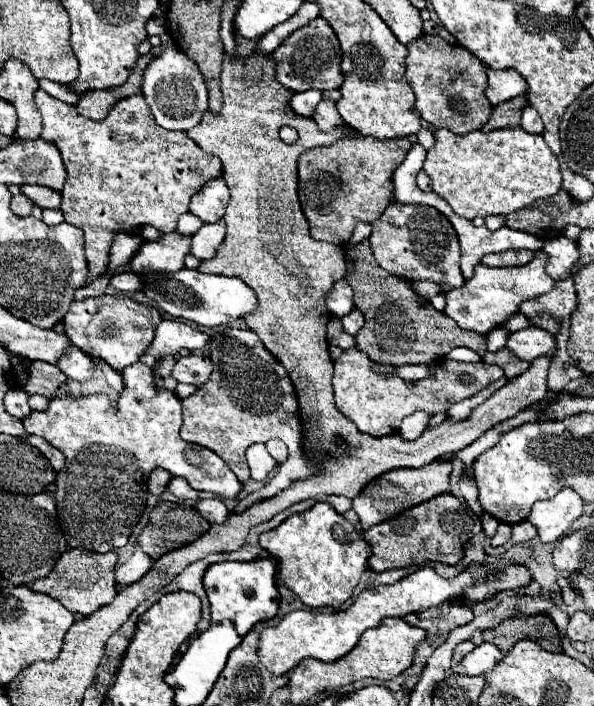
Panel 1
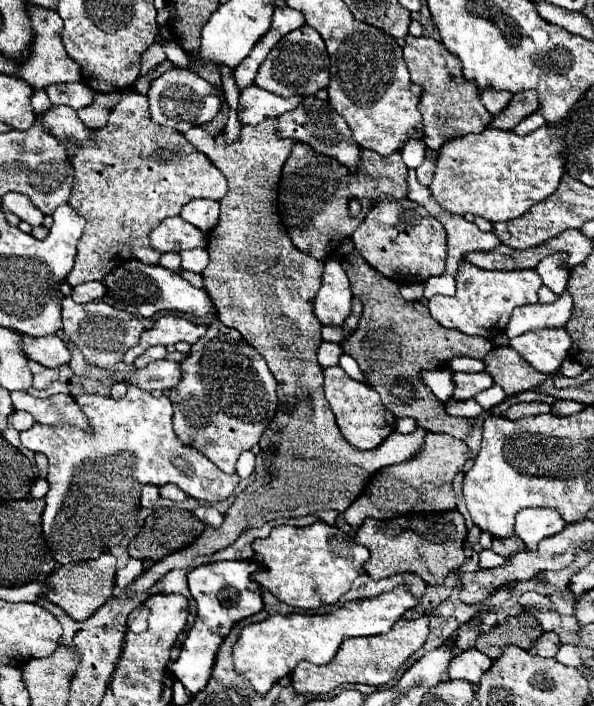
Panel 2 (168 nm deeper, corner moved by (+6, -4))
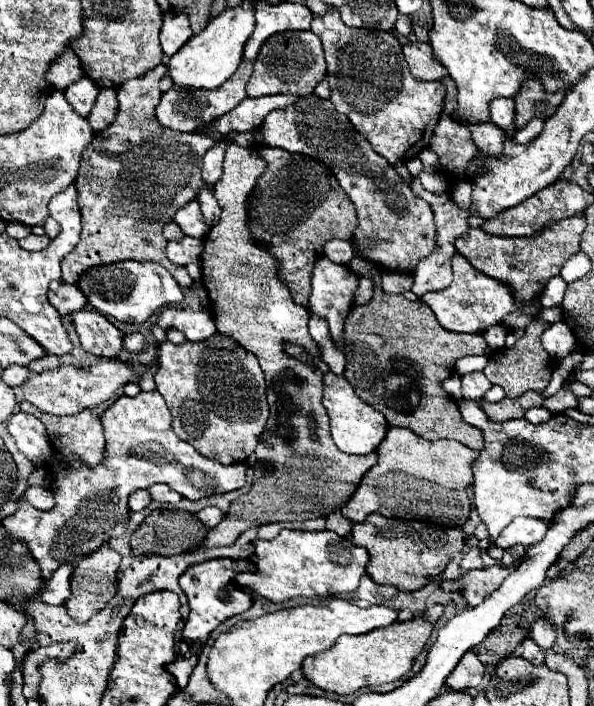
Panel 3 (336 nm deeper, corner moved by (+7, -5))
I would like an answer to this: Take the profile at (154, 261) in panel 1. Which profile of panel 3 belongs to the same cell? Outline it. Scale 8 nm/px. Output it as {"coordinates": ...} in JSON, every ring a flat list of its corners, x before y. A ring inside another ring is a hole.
{"coordinates":[[181,238,171,240,167,244,167,258,177,266,187,266,191,262,199,262,203,252,203,240,199,238]]}

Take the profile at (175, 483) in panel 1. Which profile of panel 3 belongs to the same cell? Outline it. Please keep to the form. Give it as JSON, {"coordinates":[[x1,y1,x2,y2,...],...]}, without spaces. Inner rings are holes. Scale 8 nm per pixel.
{"coordinates":[[153,484,153,486,149,488,149,494,151,494,151,498,157,500,157,502,171,502,171,504,175,504,175,502,181,500,181,494,177,494,177,492,175,492,173,488,169,488,167,484]]}

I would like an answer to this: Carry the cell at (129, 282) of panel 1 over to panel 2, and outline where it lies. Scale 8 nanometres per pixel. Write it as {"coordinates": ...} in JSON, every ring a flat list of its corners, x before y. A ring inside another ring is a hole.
{"coordinates":[[90,281,82,283,72,289,72,299,76,303,90,303,90,301,100,301,106,297,106,285,102,281]]}

